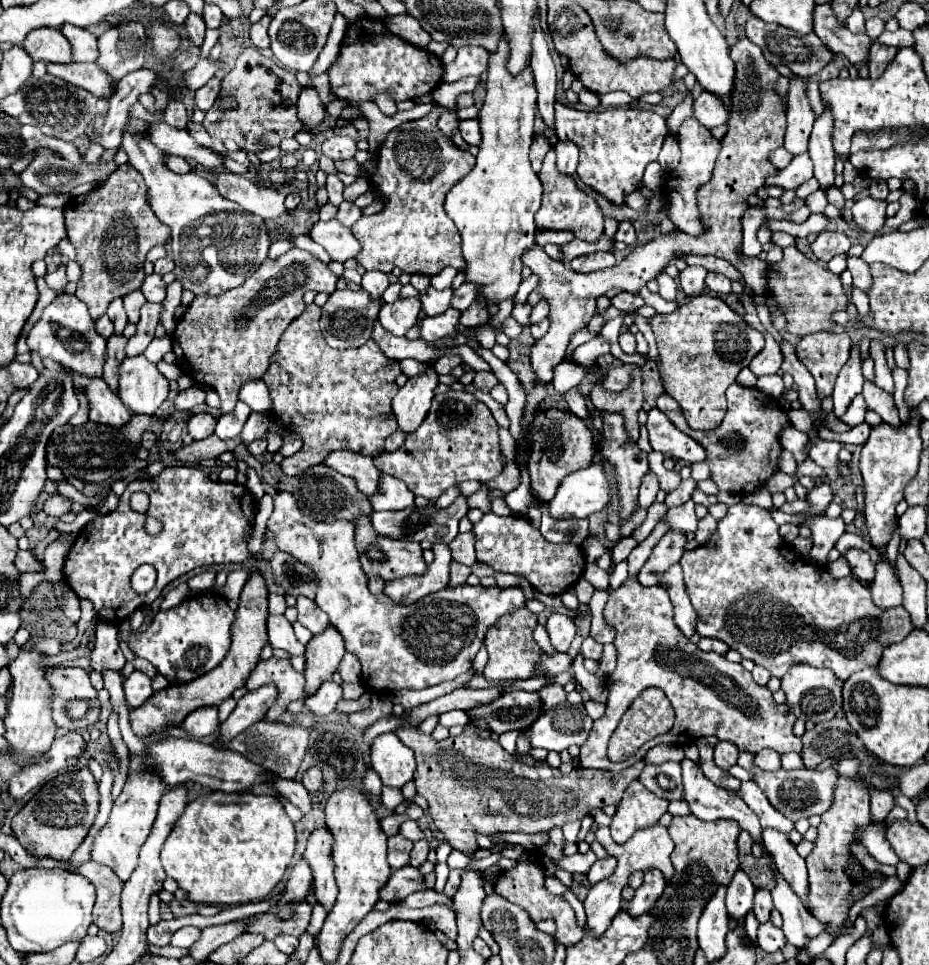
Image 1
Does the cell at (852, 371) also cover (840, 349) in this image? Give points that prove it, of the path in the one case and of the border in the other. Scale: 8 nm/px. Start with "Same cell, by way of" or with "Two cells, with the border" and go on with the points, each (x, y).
Two cells, with the border (831, 396), (838, 375), (841, 373), (842, 367), (844, 367), (844, 365), (848, 362), (848, 359), (850, 358), (852, 347)

